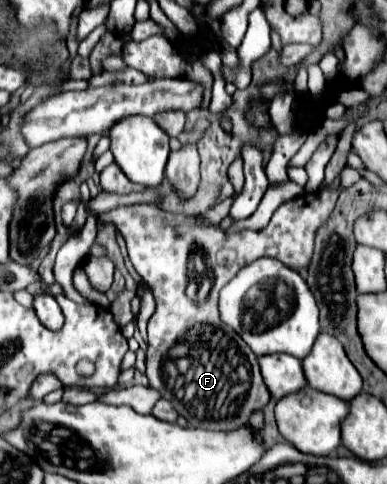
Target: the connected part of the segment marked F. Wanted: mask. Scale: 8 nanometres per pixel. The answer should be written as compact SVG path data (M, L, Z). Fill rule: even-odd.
M322 191L322 193L308 193L308 195L298 195L296 199L284 201L272 215L270 223L260 229L240 229L234 233L228 233L220 225L210 225L202 215L198 217L188 217L182 213L172 213L164 211L156 205L130 205L130 207L116 207L108 213L102 215L104 223L114 225L128 247L130 261L134 263L134 269L138 275L148 283L152 289L152 295L156 299L156 311L148 321L148 359L146 359L146 377L150 381L150 387L156 389L166 401L172 403L172 407L182 415L190 427L202 427L202 429L216 429L216 431L228 431L230 427L242 427L242 423L248 423L250 413L254 409L262 409L268 399L270 391L260 375L258 367L258 357L252 353L250 347L246 347L246 341L236 335L236 339L230 339L224 331L220 333L214 321L220 321L218 313L218 293L220 289L246 265L260 257L272 257L286 267L294 271L302 271L310 267L310 259L314 253L314 237L316 231L330 219L334 207L336 207L338 191ZM194 245L200 245L206 251L206 263L214 267L212 271L212 289L206 299L206 303L196 303L186 297L184 289L188 283L188 253Z

